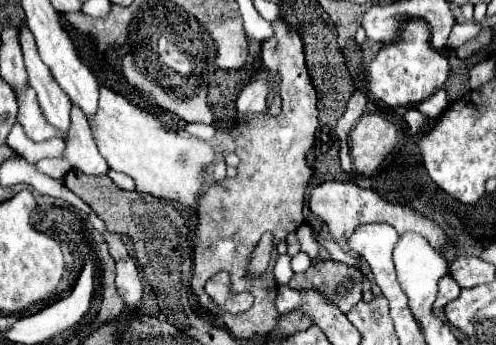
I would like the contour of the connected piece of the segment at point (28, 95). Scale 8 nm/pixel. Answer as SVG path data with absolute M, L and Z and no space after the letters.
M25 89L19 97L19 123L25 127L27 137L31 137L33 141L41 141L41 139L51 139L51 137L59 137L59 129L55 129L53 125L49 125L39 109L37 97L33 89Z

